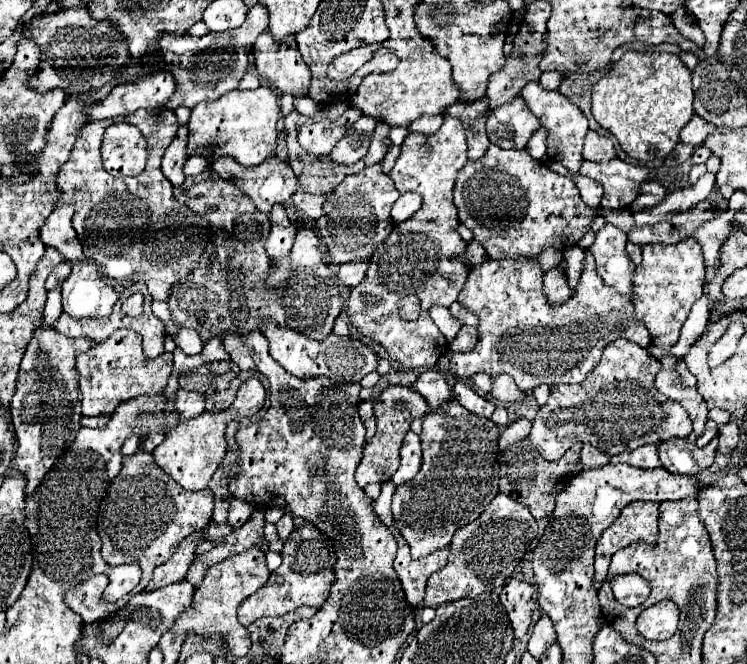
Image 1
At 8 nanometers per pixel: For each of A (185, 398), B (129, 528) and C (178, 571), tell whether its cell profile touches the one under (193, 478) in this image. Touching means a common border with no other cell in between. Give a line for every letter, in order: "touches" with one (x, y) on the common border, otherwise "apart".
A: touches (193, 417)
B: touches (172, 478)
C: apart

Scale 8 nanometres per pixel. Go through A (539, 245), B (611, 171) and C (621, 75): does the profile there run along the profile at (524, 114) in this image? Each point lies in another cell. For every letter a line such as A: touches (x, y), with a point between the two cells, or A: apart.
A: touches (507, 149)
B: apart
C: apart

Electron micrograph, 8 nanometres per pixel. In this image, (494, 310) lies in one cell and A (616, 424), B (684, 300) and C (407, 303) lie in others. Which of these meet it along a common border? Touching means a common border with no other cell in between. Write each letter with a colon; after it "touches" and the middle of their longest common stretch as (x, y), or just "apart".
A: touches (600, 358)
B: touches (640, 323)
C: apart

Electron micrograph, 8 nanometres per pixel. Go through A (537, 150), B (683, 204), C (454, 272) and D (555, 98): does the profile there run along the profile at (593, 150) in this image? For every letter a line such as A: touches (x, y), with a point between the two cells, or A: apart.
A: apart
B: apart
C: apart
D: touches (583, 145)

